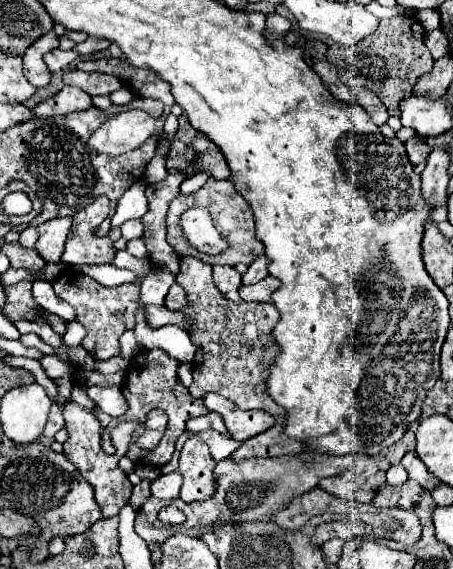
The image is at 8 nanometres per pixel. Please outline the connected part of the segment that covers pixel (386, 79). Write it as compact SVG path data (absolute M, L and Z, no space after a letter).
M397 16L381 20L377 32L355 46L337 46L329 40L329 62L335 62L341 80L347 86L363 86L377 94L389 108L389 114L399 114L401 98L413 92L413 84L433 68L433 58L423 42L425 28L415 16Z

